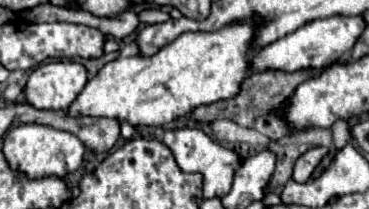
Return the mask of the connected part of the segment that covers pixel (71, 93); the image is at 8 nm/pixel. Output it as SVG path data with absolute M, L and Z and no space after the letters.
M50 61L34 69L26 83L26 101L36 109L68 109L88 83L88 71L78 61Z

